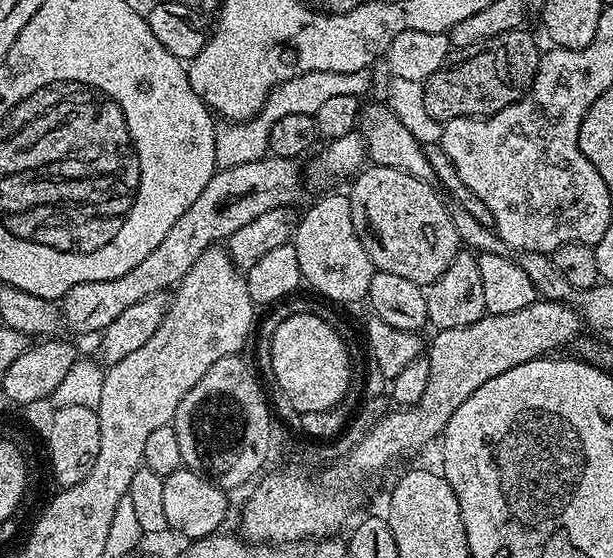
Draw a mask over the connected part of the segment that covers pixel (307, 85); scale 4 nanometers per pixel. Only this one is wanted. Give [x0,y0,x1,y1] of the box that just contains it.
[215,70,371,169]

